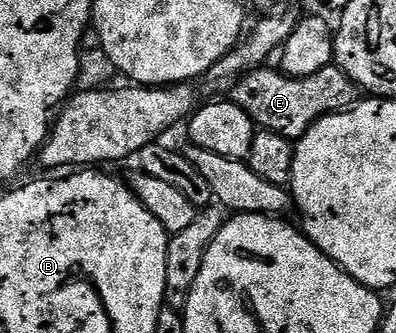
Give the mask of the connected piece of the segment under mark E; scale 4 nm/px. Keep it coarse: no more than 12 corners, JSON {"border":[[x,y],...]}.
{"border":[[335,65],[291,77],[242,75],[231,102],[262,131],[296,141],[348,111],[359,88]]}

